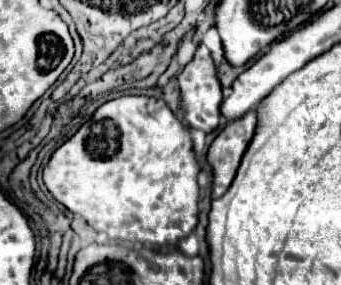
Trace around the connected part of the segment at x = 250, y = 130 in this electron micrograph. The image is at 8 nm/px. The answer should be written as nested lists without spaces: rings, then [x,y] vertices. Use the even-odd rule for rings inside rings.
[[[252,109],[244,117],[230,121],[212,141],[208,151],[208,161],[214,169],[212,199],[218,199],[228,191],[230,183],[234,181],[236,169],[242,161],[242,155],[256,133],[256,127],[258,127],[258,117],[256,117],[256,109]]]

